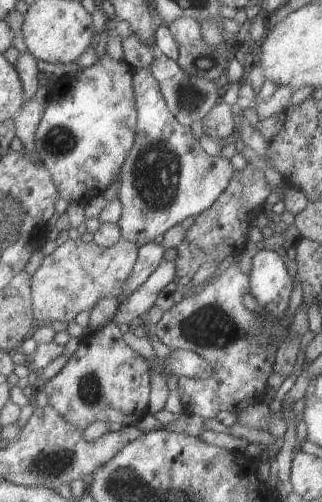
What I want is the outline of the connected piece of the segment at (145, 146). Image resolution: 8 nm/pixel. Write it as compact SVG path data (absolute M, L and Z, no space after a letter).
M140 68L135 71L138 132L135 146L124 162L120 174L119 198L123 201L124 211L118 225L122 230L123 239L142 246L153 243L157 236L163 236L170 228L183 222L185 218L199 216L202 212L209 210L228 187L235 170L229 159L207 154L201 146L201 140L193 134L193 130L177 120L172 109L169 108L157 77L150 68Z

